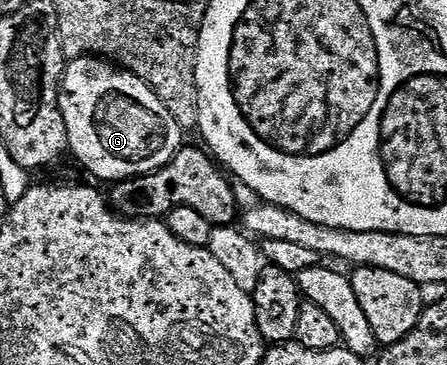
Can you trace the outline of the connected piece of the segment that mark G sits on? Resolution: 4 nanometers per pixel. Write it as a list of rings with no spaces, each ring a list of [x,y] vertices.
[[[86,57],[72,60],[66,66],[59,84],[61,96],[61,116],[67,125],[69,151],[97,179],[124,181],[135,179],[138,175],[149,175],[158,171],[173,160],[175,153],[181,150],[181,123],[159,101],[159,97],[139,77],[130,71],[107,65],[101,57]]]

